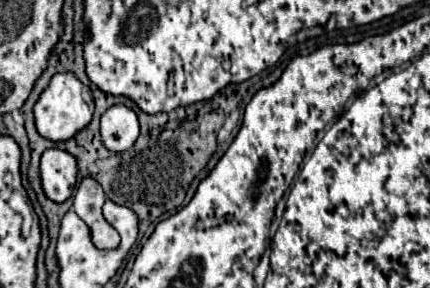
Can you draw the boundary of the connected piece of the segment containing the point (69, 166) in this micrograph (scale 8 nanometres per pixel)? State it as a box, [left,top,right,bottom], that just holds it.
[40,149,78,203]

